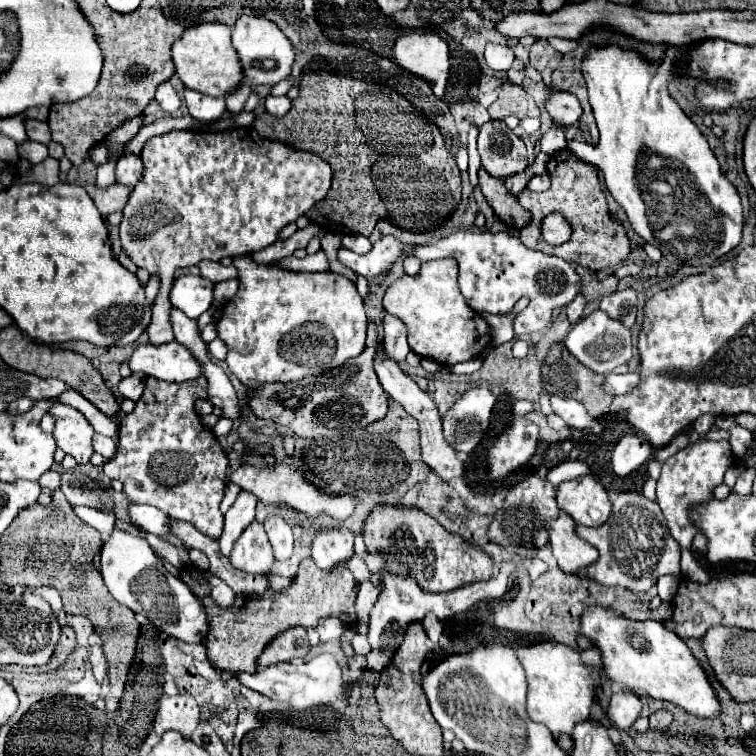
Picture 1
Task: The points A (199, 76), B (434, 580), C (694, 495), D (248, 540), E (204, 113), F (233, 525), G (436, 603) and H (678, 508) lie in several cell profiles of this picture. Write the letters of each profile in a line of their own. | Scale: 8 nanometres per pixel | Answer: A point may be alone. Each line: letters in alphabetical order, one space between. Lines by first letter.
A
B
C H
D
E
F
G

